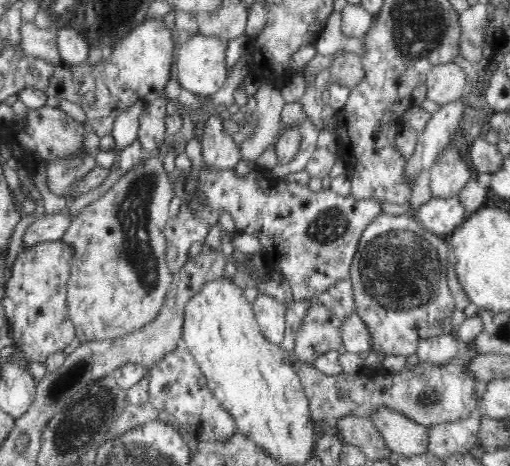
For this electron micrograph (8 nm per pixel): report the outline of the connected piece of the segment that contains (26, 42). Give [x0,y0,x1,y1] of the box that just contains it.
[21,22,62,64]

